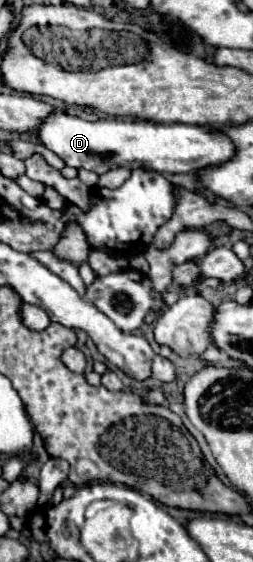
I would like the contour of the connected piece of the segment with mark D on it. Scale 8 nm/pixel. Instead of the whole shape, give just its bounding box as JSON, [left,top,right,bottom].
[41,113,235,173]

